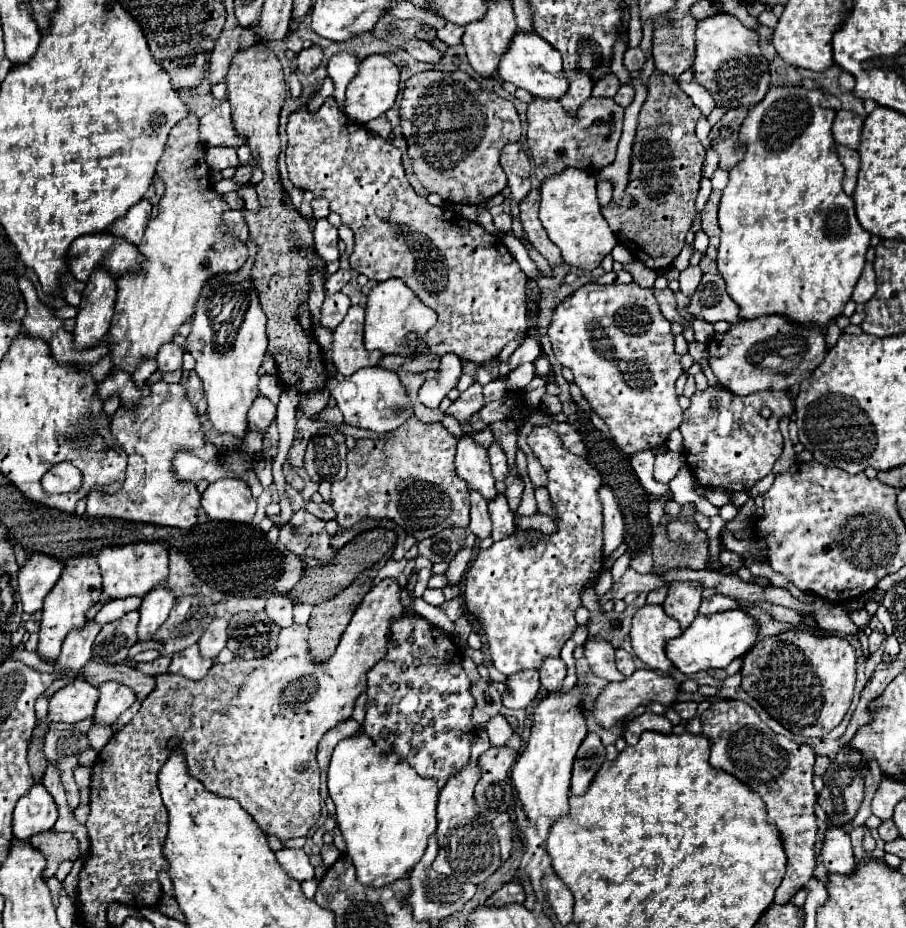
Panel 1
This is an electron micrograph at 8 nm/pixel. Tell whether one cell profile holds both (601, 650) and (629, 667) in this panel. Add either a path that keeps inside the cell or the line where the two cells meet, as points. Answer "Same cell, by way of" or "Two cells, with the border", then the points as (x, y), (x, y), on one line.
Two cells, with the border (616, 649), (615, 656), (617, 670), (619, 670), (619, 672), (621, 672), (621, 674), (623, 674), (623, 676), (626, 677)

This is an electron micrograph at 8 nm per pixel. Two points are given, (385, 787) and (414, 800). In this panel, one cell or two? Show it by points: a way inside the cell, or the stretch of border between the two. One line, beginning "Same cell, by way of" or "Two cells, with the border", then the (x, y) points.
Same cell, by way of (400, 795)

